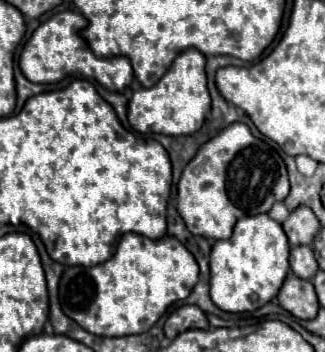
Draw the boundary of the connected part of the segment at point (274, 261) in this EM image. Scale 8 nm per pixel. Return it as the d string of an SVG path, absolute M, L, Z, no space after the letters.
M269 214L245 216L229 240L217 240L210 253L209 295L225 312L253 312L277 296L289 272L289 240Z

